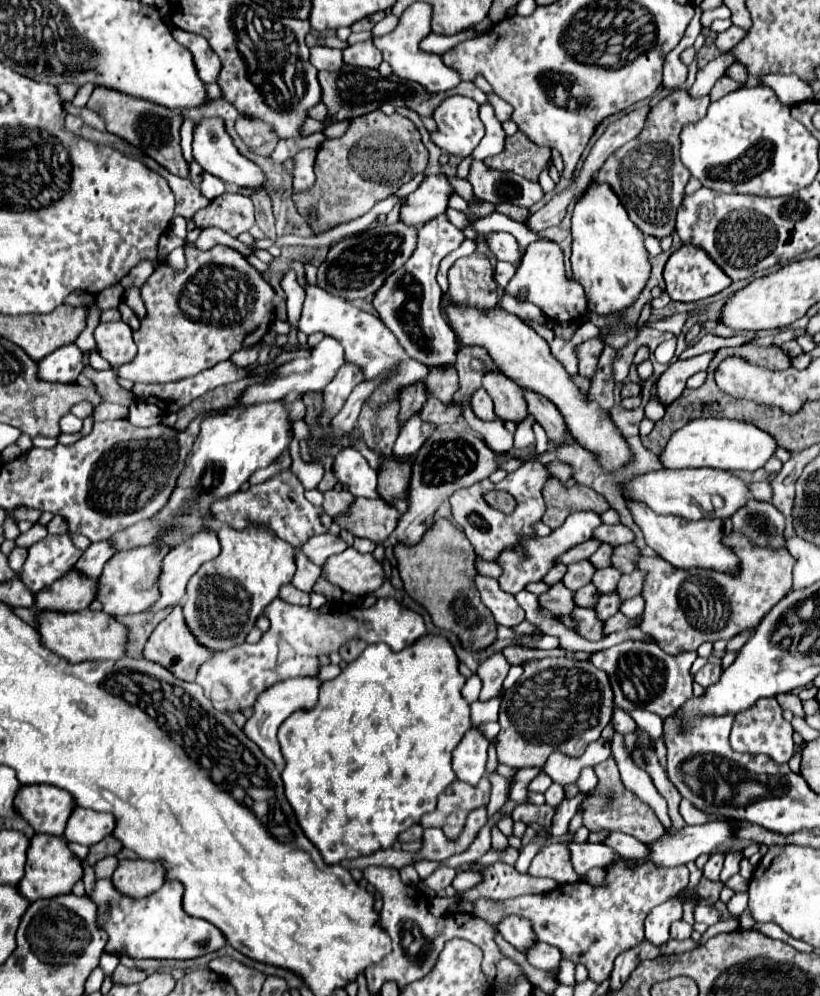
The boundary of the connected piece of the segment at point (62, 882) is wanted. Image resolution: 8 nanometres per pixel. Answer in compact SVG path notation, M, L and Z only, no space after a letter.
M34 835L28 847L28 863L26 863L26 875L18 883L20 895L24 895L30 901L38 899L48 899L48 897L58 897L66 895L72 891L72 887L82 879L82 863L80 859L68 849L68 841L64 837L54 837L54 835Z

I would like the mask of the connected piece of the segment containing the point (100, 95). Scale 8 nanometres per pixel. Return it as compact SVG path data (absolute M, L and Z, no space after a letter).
M96 87L90 101L88 101L88 107L92 111L96 111L98 115L102 115L102 119L106 121L106 131L110 131L110 133L126 139L130 145L142 149L148 157L158 161L170 173L180 175L180 177L188 177L190 167L184 161L182 149L180 149L182 111L166 109L166 107L156 105L152 101L138 99L138 97L126 95L116 89L108 89L108 87Z

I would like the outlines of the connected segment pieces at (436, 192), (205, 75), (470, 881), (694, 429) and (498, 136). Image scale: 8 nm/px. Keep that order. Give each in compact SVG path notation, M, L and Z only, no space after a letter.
M428 175L420 187L406 197L402 205L402 221L408 225L424 225L448 209L448 199L454 187L446 175Z
M172 29L172 37L188 47L188 51L192 53L194 57L194 65L196 65L196 71L198 71L198 77L204 81L204 83L214 83L218 79L218 73L220 73L220 59L218 55L212 51L212 47L208 45L208 41L200 35L194 35L194 33L186 33L182 29Z
M458 871L452 887L456 891L468 891L470 887L474 887L474 883L478 883L478 875L474 875L474 871Z
M702 417L686 423L678 429L666 449L662 451L660 459L668 469L686 469L686 467L714 467L724 471L756 471L766 465L766 461L778 449L776 441L762 429L742 421L730 419L716 419L716 417Z
M480 105L480 119L486 125L486 135L480 141L480 145L474 149L472 157L474 159L494 157L494 155L502 153L502 147L504 147L504 141L506 141L506 133L504 133L502 123L496 119L494 109L490 105Z

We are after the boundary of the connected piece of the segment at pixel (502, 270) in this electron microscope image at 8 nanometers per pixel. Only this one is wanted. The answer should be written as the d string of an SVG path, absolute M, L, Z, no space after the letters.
M498 261L496 263L496 275L494 277L496 277L496 283L502 289L508 285L508 281L514 277L514 273L516 273L516 267L514 265L510 267L510 263L504 263L504 261Z

